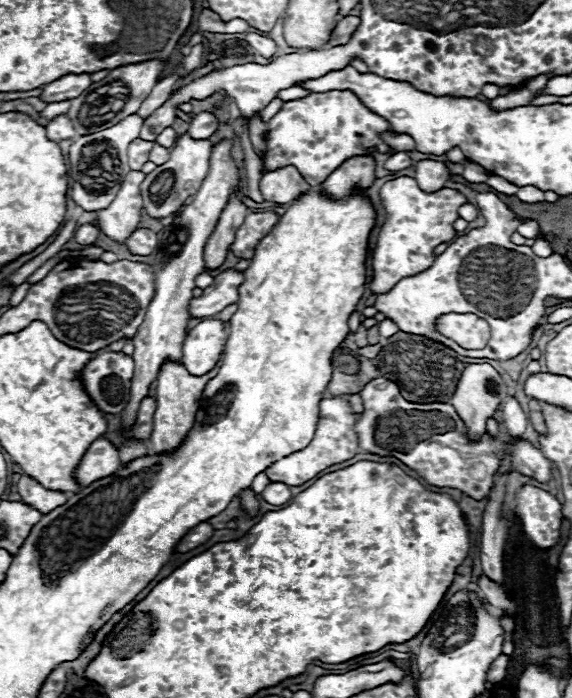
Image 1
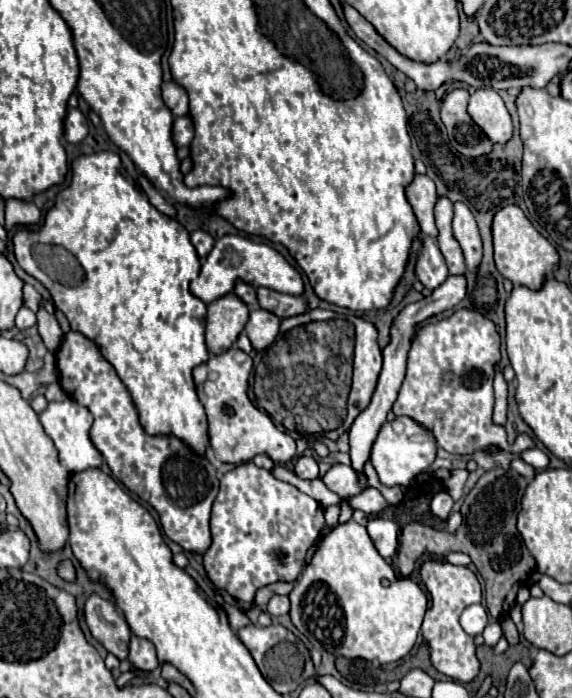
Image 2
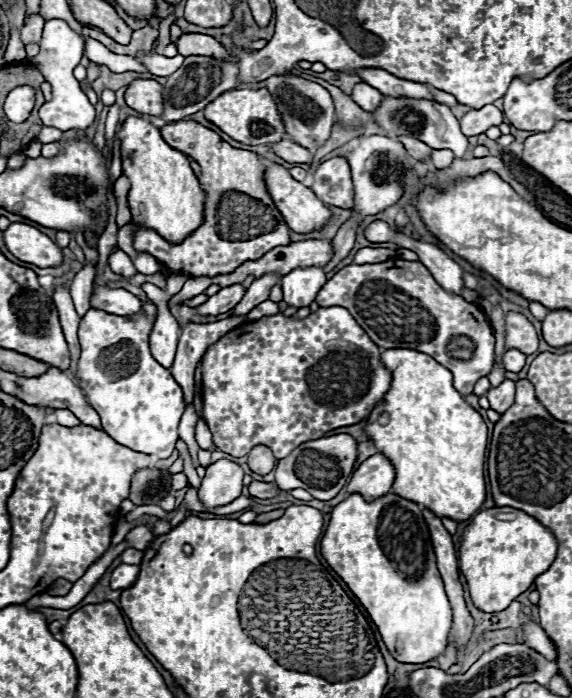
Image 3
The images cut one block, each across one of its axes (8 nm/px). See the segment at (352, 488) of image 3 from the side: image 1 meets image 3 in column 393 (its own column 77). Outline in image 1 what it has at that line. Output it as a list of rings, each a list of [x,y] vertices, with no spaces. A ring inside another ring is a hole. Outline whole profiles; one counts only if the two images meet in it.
[[[98,438],[90,444],[86,454],[82,456],[80,464],[74,470],[74,480],[80,486],[92,484],[94,480],[100,480],[102,476],[110,476],[120,466],[118,450],[112,446],[110,440]]]

